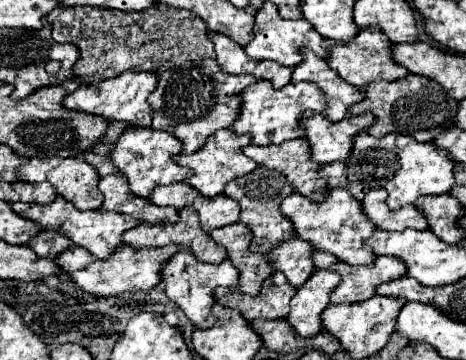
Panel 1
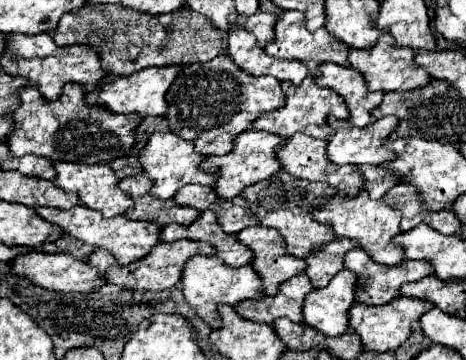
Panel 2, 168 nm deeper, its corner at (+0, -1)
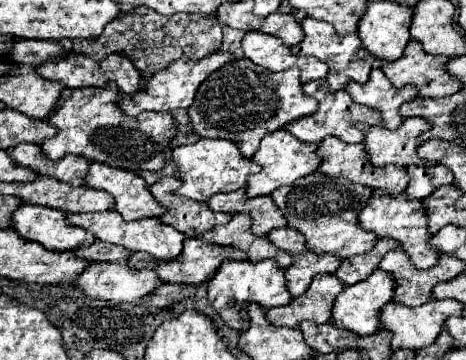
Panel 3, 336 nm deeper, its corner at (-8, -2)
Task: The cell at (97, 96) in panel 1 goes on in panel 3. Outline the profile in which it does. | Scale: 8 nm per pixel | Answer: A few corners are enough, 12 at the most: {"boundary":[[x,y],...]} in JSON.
{"boundary":[[232,53],[180,61],[120,101],[132,117],[190,107],[200,83]]}

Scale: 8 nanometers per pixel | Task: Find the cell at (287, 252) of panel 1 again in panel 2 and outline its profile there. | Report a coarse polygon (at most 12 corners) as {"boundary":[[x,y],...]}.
{"boundary":[[338,238],[312,250],[304,274],[322,288],[342,270],[350,238]]}

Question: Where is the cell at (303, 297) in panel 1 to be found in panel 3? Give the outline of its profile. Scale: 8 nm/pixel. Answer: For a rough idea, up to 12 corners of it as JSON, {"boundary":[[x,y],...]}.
{"boundary":[[374,271],[336,297],[332,323],[362,337],[380,329],[392,275]]}

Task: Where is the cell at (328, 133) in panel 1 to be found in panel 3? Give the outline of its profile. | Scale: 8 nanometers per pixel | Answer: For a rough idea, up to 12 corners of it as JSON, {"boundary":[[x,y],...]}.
{"boundary":[[408,117],[394,131],[366,131],[376,167],[424,165],[416,147],[430,123]]}

